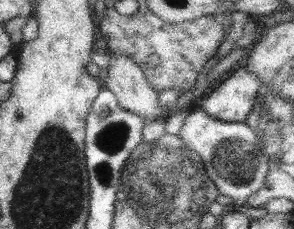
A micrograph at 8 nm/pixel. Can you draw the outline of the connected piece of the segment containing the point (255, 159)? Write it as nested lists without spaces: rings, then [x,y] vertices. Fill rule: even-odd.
[[[204,110],[189,111],[180,130],[180,139],[186,148],[196,151],[204,161],[209,179],[214,182],[219,193],[234,199],[234,204],[245,205],[247,198],[266,182],[270,170],[268,154],[260,147],[256,131],[245,122],[220,121],[210,117]]]

